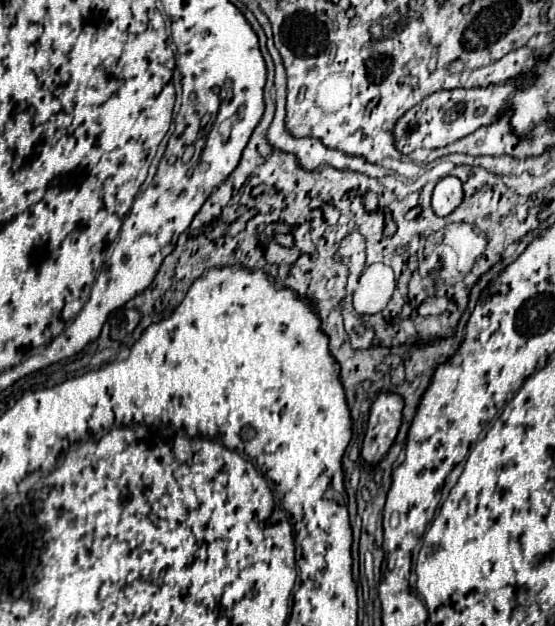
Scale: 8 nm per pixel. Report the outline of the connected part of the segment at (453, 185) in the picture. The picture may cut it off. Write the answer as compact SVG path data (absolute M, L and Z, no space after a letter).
M444 177L432 193L432 209L438 217L450 215L464 201L462 181L458 177Z

